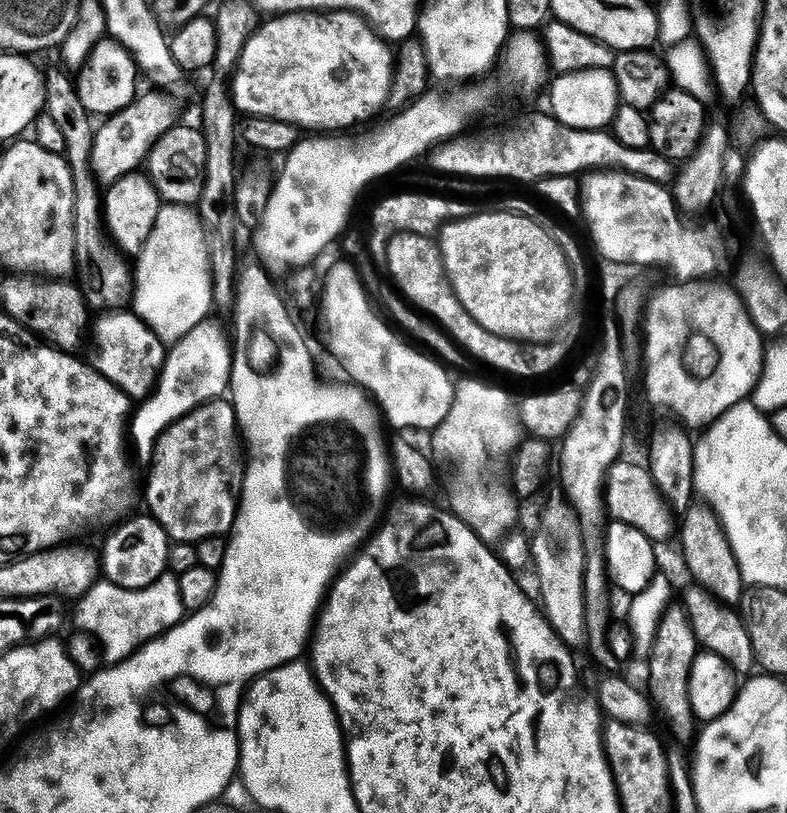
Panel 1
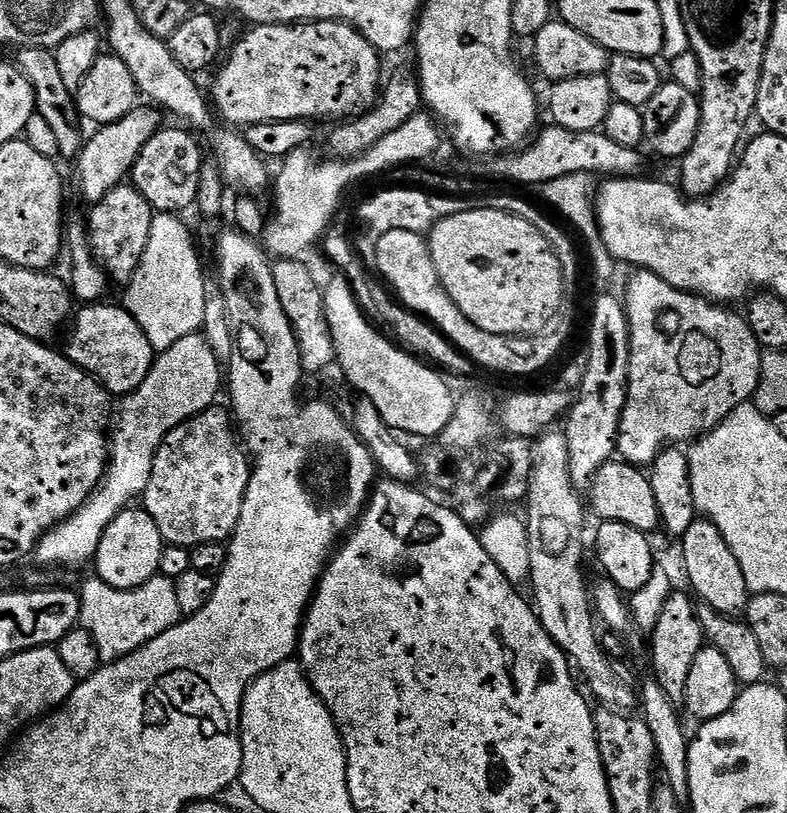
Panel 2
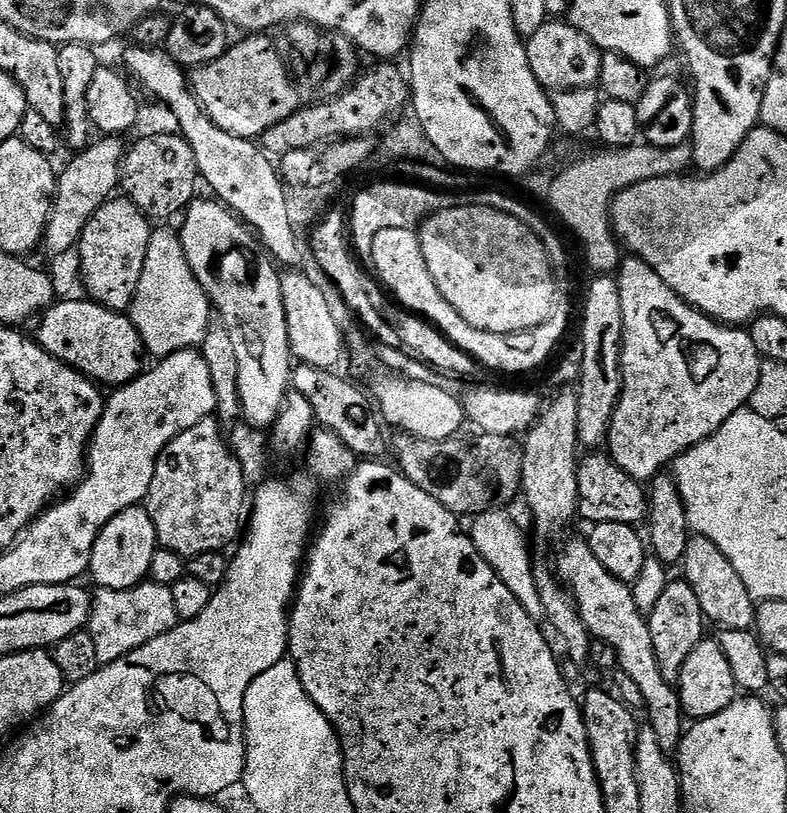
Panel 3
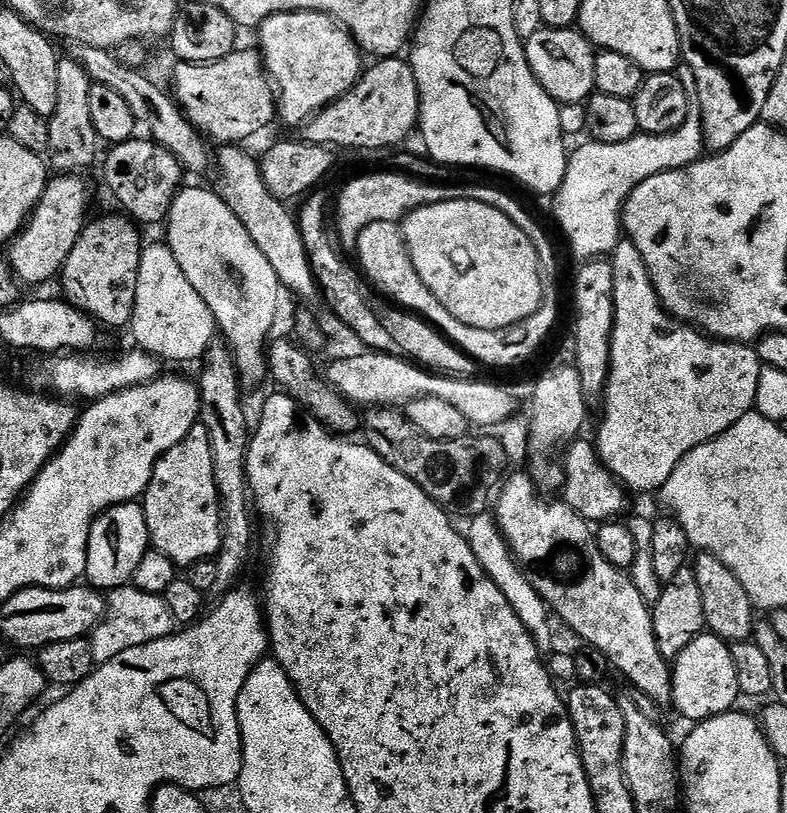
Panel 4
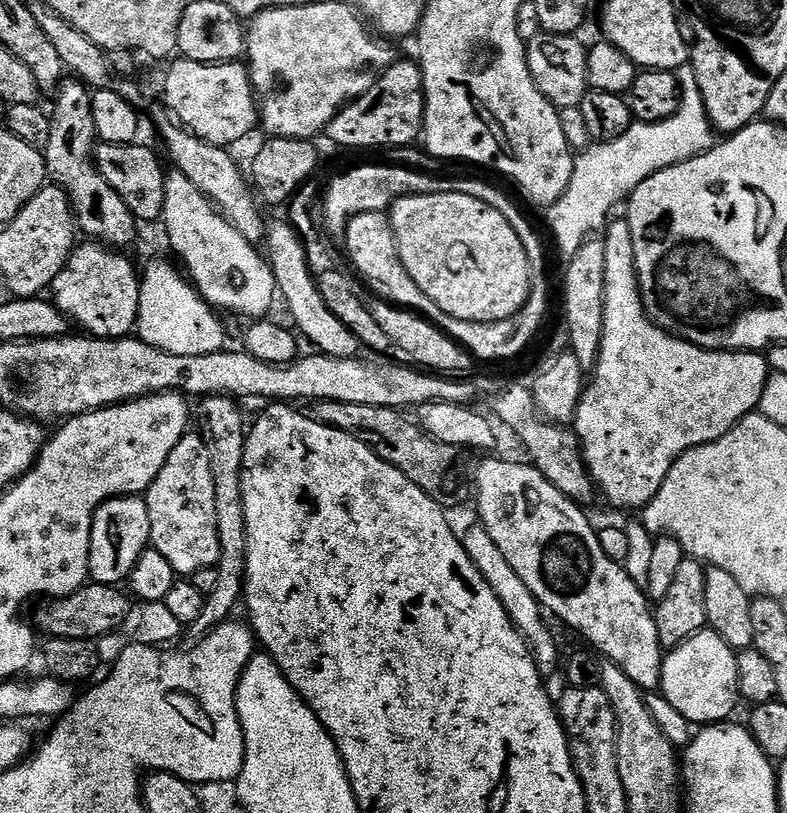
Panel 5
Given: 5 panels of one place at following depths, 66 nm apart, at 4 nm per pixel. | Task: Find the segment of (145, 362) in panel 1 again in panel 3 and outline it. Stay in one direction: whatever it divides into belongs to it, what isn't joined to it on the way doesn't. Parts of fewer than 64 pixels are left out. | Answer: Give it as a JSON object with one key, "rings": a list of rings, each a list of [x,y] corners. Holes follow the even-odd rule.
{"rings":[[[87,298],[63,300],[51,304],[35,325],[37,328],[36,332],[34,331],[34,339],[37,344],[42,346],[42,350],[46,350],[54,358],[61,360],[63,364],[70,365],[71,368],[79,368],[89,380],[100,386],[105,386],[104,384],[123,386],[141,375],[142,369],[145,367],[146,349],[131,315],[115,312],[106,306],[97,304],[95,300]]]}

